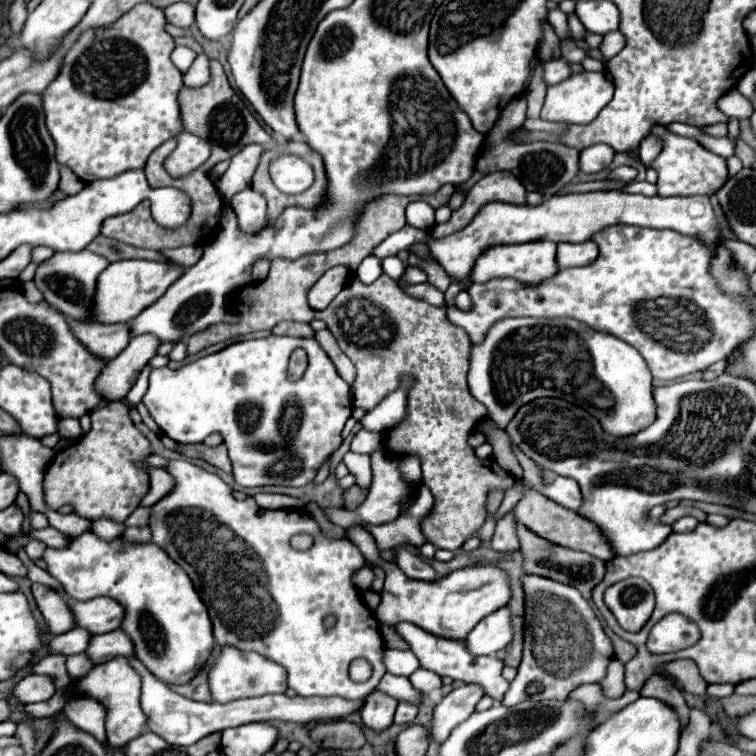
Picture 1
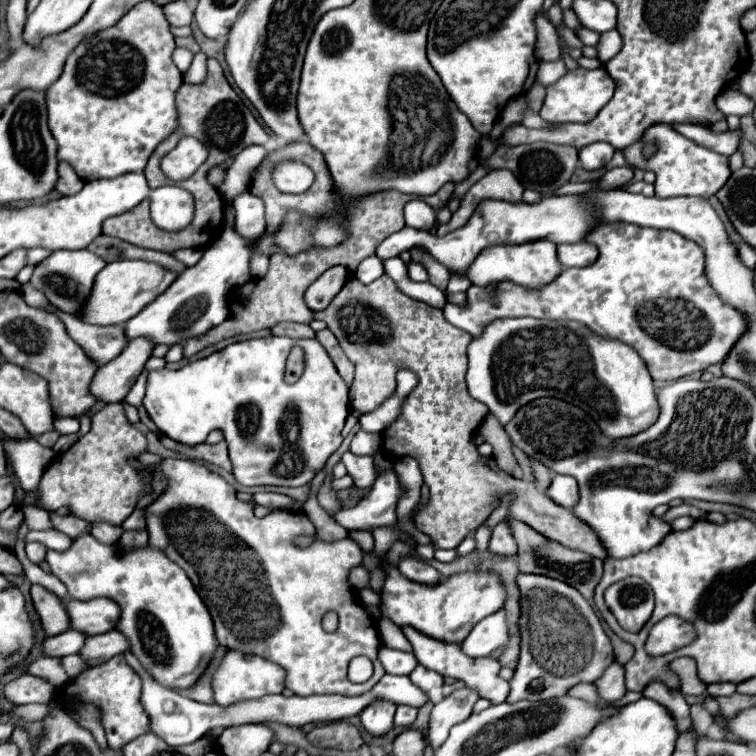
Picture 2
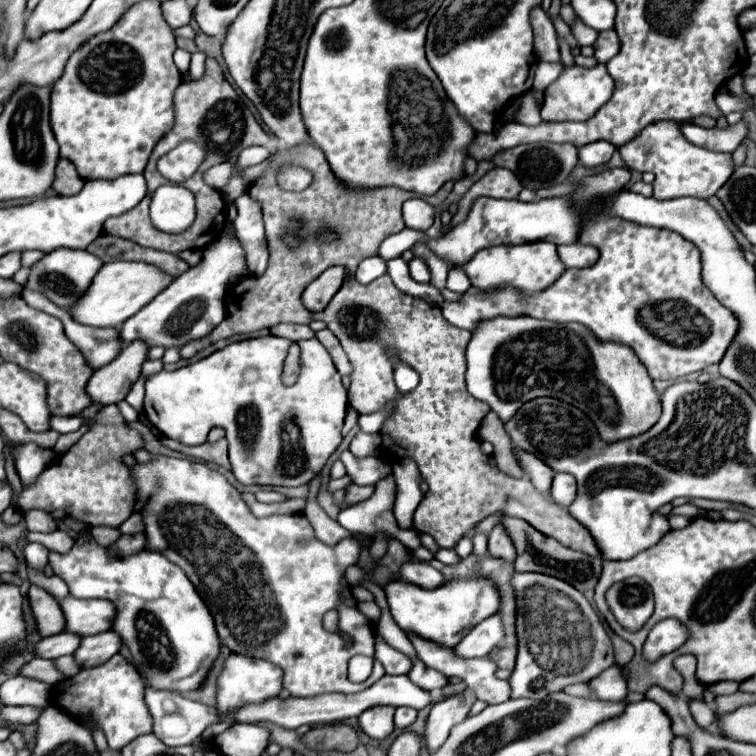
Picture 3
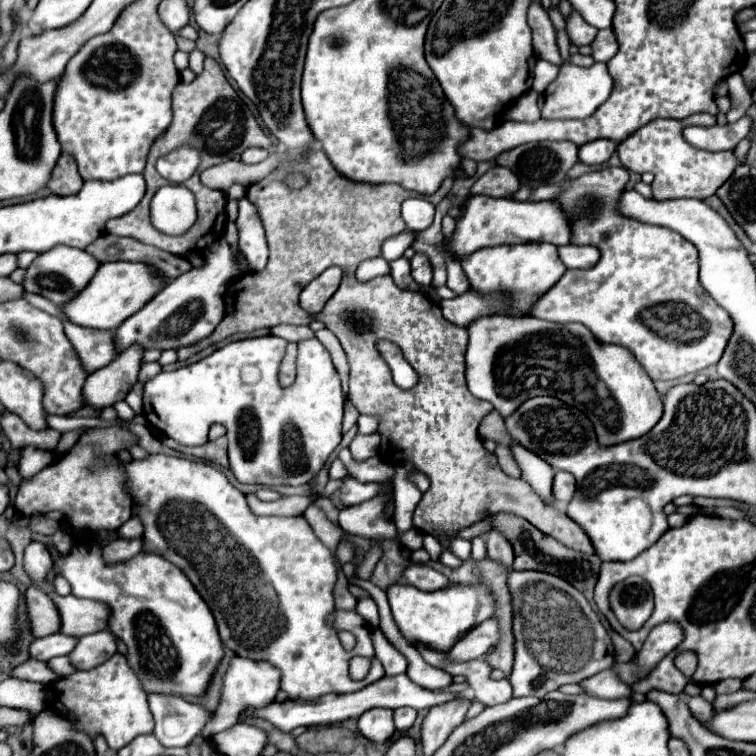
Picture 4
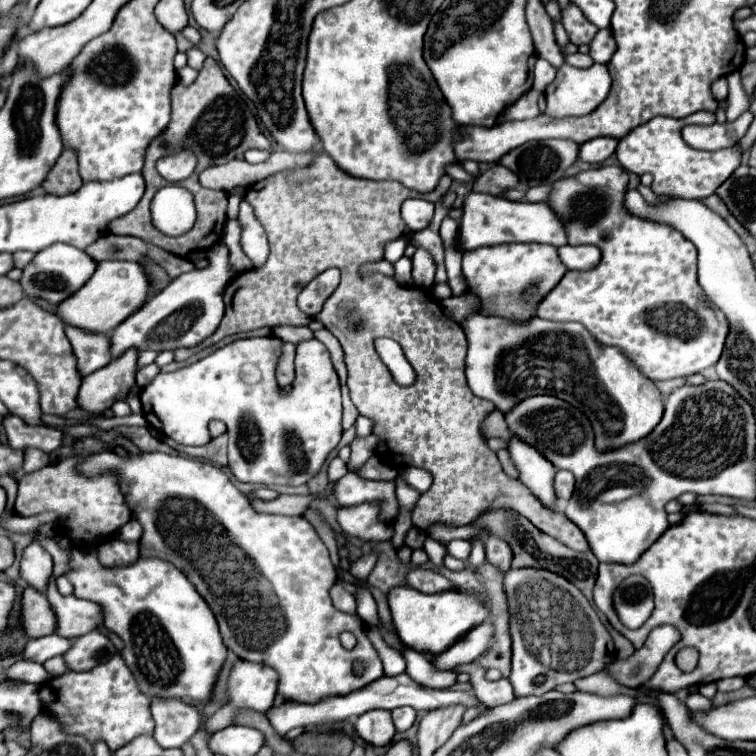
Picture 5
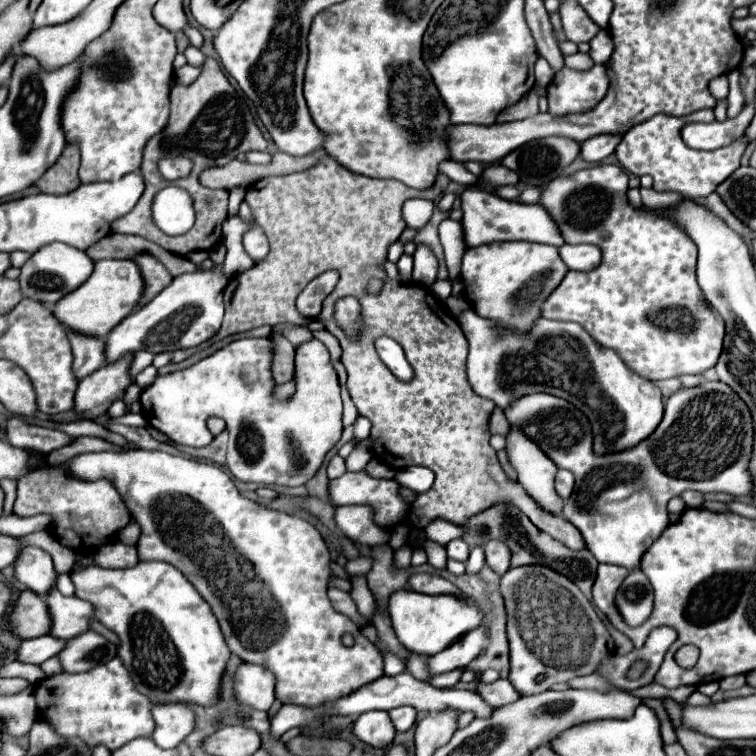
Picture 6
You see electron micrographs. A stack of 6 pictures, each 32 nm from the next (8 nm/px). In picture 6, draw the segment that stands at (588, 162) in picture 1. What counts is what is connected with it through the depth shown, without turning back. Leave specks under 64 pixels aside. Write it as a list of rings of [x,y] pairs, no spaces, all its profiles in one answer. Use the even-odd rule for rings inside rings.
[[[592,136],[592,140],[584,142],[584,154],[580,150],[580,156],[586,162],[600,162],[616,150],[620,140],[622,136]]]

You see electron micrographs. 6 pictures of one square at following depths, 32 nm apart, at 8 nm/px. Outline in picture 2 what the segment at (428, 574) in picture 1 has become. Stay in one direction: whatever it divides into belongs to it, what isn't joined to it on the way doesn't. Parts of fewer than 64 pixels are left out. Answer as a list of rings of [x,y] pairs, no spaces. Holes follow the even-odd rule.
[[[416,556],[402,558],[398,564],[398,570],[402,572],[404,578],[418,582],[418,584],[424,584],[424,586],[434,586],[434,584],[442,582],[440,572],[436,572],[436,568],[432,568],[428,562],[422,562]]]

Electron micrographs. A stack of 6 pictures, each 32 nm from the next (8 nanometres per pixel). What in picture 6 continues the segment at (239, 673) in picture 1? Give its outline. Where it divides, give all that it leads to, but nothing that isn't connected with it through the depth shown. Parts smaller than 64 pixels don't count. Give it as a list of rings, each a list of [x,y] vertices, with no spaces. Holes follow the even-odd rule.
[[[242,664],[236,672],[234,690],[242,704],[268,710],[274,704],[274,674],[256,664]]]

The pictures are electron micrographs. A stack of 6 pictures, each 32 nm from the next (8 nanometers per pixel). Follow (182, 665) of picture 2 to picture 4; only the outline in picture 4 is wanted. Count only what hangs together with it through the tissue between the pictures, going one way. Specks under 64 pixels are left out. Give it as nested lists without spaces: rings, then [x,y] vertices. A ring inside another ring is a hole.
[[[74,546],[64,560],[58,562],[62,566],[62,576],[70,582],[72,594],[78,598],[92,598],[108,604],[112,610],[112,618],[108,618],[108,630],[116,634],[126,644],[126,660],[128,666],[136,672],[144,692],[168,692],[174,696],[194,696],[200,698],[206,694],[210,680],[224,658],[224,646],[220,644],[220,636],[216,632],[214,616],[204,604],[202,596],[192,588],[192,582],[180,572],[180,568],[172,566],[166,558],[138,554],[136,558],[124,564],[108,566],[102,560],[98,546]]]

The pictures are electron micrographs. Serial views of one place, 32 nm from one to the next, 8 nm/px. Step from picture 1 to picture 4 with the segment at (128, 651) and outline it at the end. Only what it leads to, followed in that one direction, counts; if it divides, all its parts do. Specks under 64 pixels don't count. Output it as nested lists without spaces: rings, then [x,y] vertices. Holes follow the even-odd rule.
[[[102,630],[94,634],[86,634],[78,638],[74,650],[68,654],[70,664],[76,670],[90,670],[100,666],[102,662],[110,660],[116,654],[116,642],[112,632]]]

